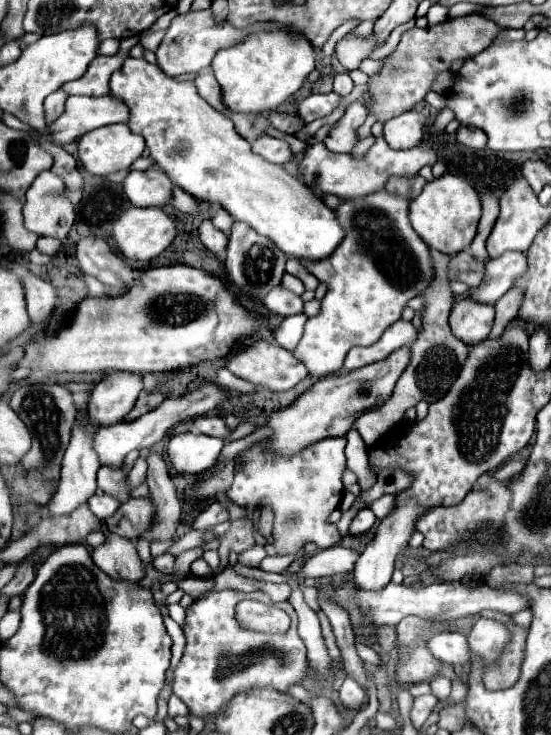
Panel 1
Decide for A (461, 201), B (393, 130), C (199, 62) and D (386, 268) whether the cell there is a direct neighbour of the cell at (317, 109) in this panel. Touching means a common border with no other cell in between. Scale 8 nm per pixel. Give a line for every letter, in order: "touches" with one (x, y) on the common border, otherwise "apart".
A: apart
B: apart
C: apart
D: apart

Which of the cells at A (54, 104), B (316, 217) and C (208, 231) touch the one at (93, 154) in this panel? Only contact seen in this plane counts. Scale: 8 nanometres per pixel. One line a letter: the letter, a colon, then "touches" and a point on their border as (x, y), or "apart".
A: apart
B: touches (138, 134)
C: apart

